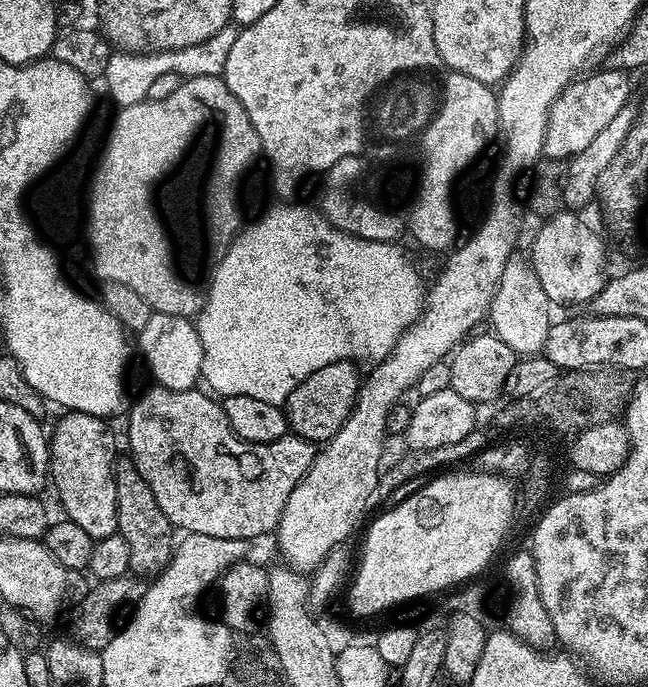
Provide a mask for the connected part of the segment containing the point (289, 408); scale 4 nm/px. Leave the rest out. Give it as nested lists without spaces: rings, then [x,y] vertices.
[[[351,360],[330,362],[330,366],[314,370],[310,378],[306,378],[288,395],[288,401],[282,407],[288,418],[288,427],[295,435],[320,446],[342,430],[346,418],[350,418],[356,406],[356,395],[360,393],[362,372],[355,367],[357,365]]]

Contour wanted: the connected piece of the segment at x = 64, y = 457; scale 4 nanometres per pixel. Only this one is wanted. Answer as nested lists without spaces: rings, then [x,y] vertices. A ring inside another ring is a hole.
[[[81,412],[63,413],[64,417],[56,424],[56,429],[50,432],[50,484],[56,487],[56,496],[64,507],[63,515],[73,520],[95,542],[107,536],[117,535],[118,506],[114,498],[114,478],[112,466],[116,462],[116,436],[108,429],[109,421],[99,416],[82,414]]]

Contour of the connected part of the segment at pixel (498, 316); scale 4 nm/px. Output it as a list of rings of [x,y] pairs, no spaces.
[[[519,258],[509,260],[502,270],[500,285],[487,314],[487,319],[492,320],[491,331],[495,336],[502,338],[502,342],[506,342],[506,346],[510,346],[521,357],[543,353],[546,334],[554,323],[552,311],[554,308],[546,290],[542,290],[531,267],[525,261],[523,264]]]

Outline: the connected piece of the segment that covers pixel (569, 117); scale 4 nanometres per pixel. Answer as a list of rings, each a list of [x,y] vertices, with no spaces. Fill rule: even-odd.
[[[611,66],[605,68],[605,72],[596,70],[583,78],[573,80],[566,91],[552,104],[544,139],[545,157],[564,160],[576,156],[586,149],[586,146],[590,145],[590,142],[605,130],[606,126],[617,117],[618,112],[628,104],[632,96],[632,84],[628,81],[629,73]]]

